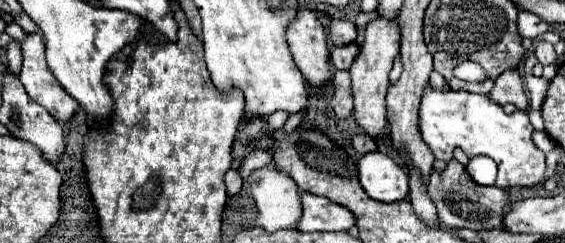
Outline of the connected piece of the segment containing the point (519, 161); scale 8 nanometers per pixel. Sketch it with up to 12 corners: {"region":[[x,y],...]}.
{"region":[[426,85],[422,141],[492,157],[496,187],[534,185],[546,157],[518,109],[488,95]]}

